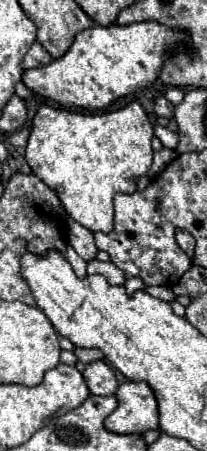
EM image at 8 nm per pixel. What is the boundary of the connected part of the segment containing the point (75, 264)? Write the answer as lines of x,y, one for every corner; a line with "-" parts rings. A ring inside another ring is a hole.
68,247
66,257
68,257
68,261
70,261
70,265
72,265
74,273
76,273
76,277
78,277
78,279
86,279
86,275
88,275
88,271
86,271
86,261
84,261
82,257
78,257
72,247

